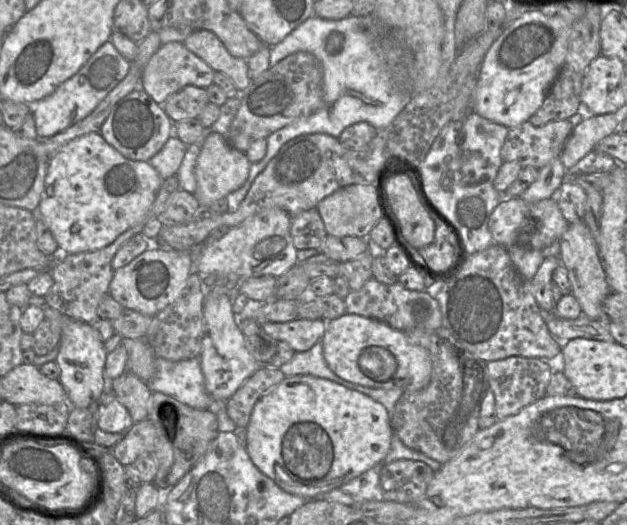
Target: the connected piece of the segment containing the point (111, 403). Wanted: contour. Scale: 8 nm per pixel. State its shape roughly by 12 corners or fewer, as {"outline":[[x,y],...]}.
{"outline":[[113,393],[102,395],[99,429],[126,433],[129,411]]}

